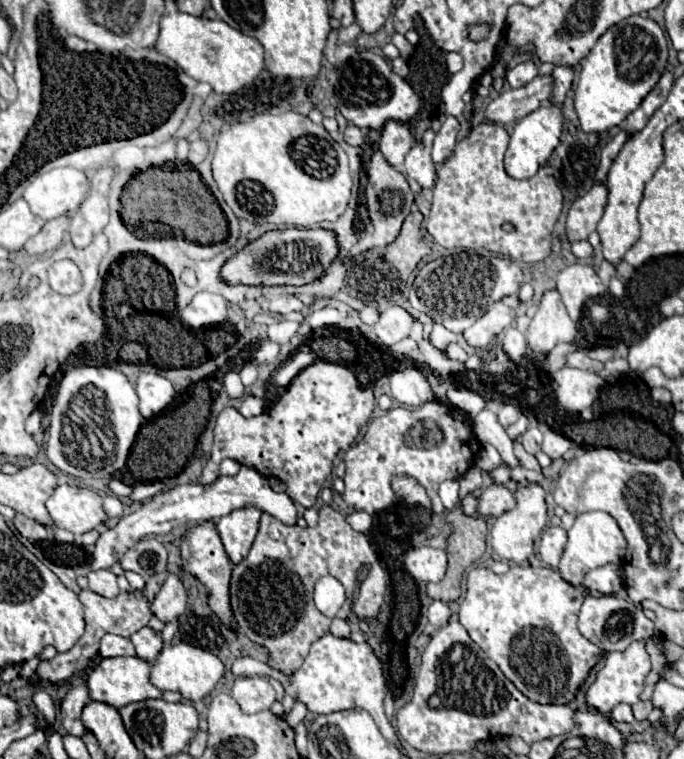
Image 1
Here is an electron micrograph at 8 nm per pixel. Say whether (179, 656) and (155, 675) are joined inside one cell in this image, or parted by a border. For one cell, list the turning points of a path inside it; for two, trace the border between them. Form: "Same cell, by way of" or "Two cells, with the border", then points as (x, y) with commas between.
Same cell, by way of (166, 668)

